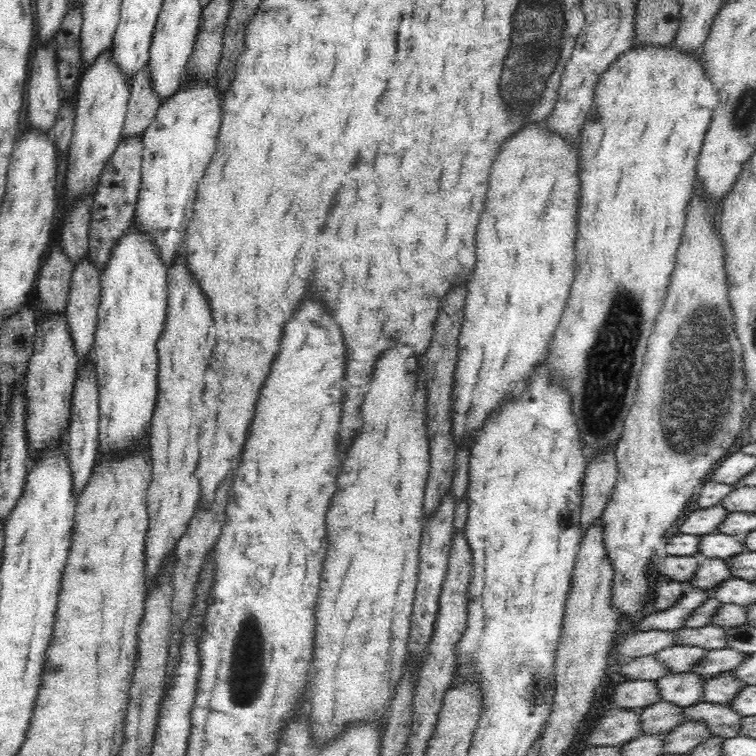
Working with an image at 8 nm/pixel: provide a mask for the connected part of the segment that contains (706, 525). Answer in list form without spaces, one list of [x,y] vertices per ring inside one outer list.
[[[722,505],[694,510],[678,526],[677,533],[706,536],[718,531],[718,526],[728,518],[729,512]]]

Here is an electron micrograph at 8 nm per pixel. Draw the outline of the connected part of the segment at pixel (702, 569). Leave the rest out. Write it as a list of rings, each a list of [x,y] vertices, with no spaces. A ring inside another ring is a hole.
[[[702,554],[695,557],[698,560],[698,570],[689,586],[699,590],[716,590],[725,581],[732,579],[729,565],[722,558],[705,558]]]

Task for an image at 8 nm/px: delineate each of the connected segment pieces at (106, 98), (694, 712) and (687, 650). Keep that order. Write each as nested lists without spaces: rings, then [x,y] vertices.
[[[110,49],[83,72],[78,86],[72,144],[69,147],[70,166],[66,170],[66,184],[64,184],[68,208],[70,204],[74,204],[74,200],[94,194],[106,162],[115,154],[117,145],[123,138],[122,129],[131,94],[131,80],[126,79],[117,65],[114,65]]]
[[[698,702],[694,706],[684,707],[684,719],[686,721],[704,721],[713,735],[724,738],[736,738],[742,736],[740,722],[743,716],[732,705],[714,704],[712,702]]]
[[[682,644],[664,648],[656,652],[654,657],[666,663],[672,673],[692,672],[694,666],[708,654],[708,649],[699,646],[684,646]]]

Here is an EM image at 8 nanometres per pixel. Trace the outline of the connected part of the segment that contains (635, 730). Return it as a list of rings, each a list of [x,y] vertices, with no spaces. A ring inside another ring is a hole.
[[[607,709],[588,734],[588,746],[622,746],[642,736],[638,710]]]

